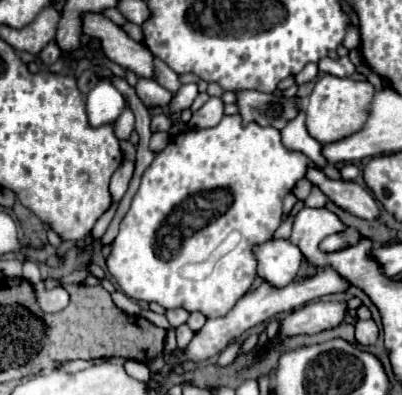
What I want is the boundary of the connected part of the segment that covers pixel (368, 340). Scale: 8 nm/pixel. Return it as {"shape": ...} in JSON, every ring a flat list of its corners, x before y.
{"shape":[[357,320,355,324,355,338,361,346,371,346,377,342,379,328,373,320]]}

